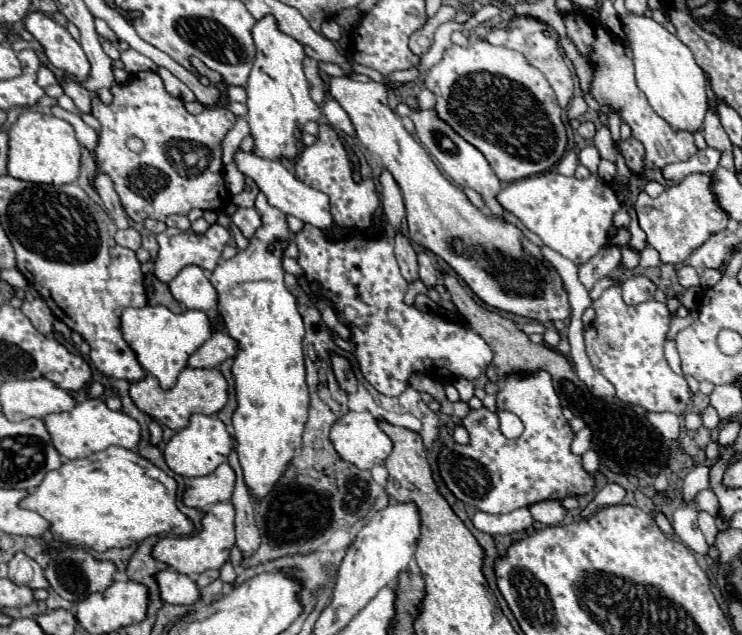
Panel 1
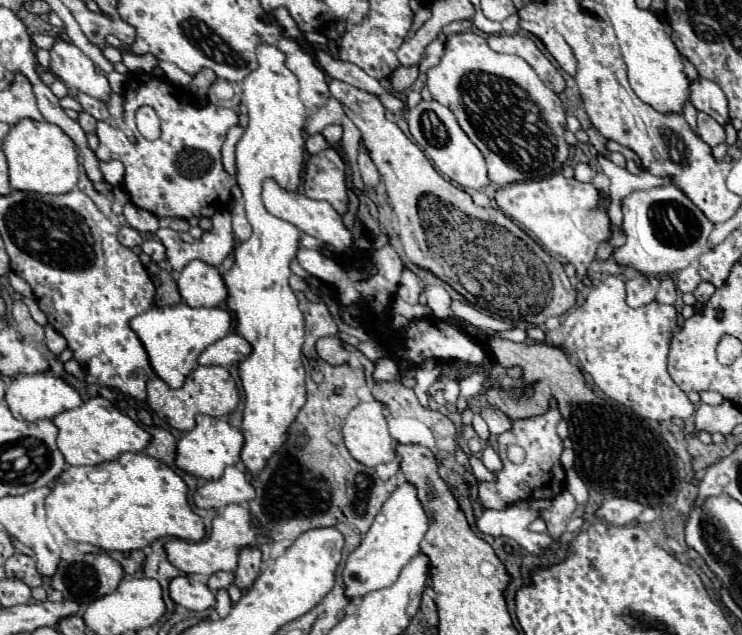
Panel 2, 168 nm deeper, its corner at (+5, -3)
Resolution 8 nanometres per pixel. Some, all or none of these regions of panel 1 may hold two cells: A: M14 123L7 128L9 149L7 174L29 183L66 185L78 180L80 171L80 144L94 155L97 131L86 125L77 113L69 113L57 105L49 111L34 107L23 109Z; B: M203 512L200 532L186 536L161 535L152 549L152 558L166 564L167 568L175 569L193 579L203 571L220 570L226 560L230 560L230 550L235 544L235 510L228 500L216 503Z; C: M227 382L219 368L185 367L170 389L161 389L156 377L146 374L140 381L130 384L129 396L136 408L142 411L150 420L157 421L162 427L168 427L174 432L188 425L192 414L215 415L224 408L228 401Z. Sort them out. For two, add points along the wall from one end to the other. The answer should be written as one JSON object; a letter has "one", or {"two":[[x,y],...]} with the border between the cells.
{"A":{"two":[[48,111],[55,116],[63,118],[73,128],[77,140],[81,143]]},"B":"one","C":"one"}

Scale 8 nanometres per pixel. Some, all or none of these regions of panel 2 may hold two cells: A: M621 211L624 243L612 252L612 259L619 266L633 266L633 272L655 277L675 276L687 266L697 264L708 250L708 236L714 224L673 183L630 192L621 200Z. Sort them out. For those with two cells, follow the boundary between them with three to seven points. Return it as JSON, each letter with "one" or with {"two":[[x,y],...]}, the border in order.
{"A":"one"}

